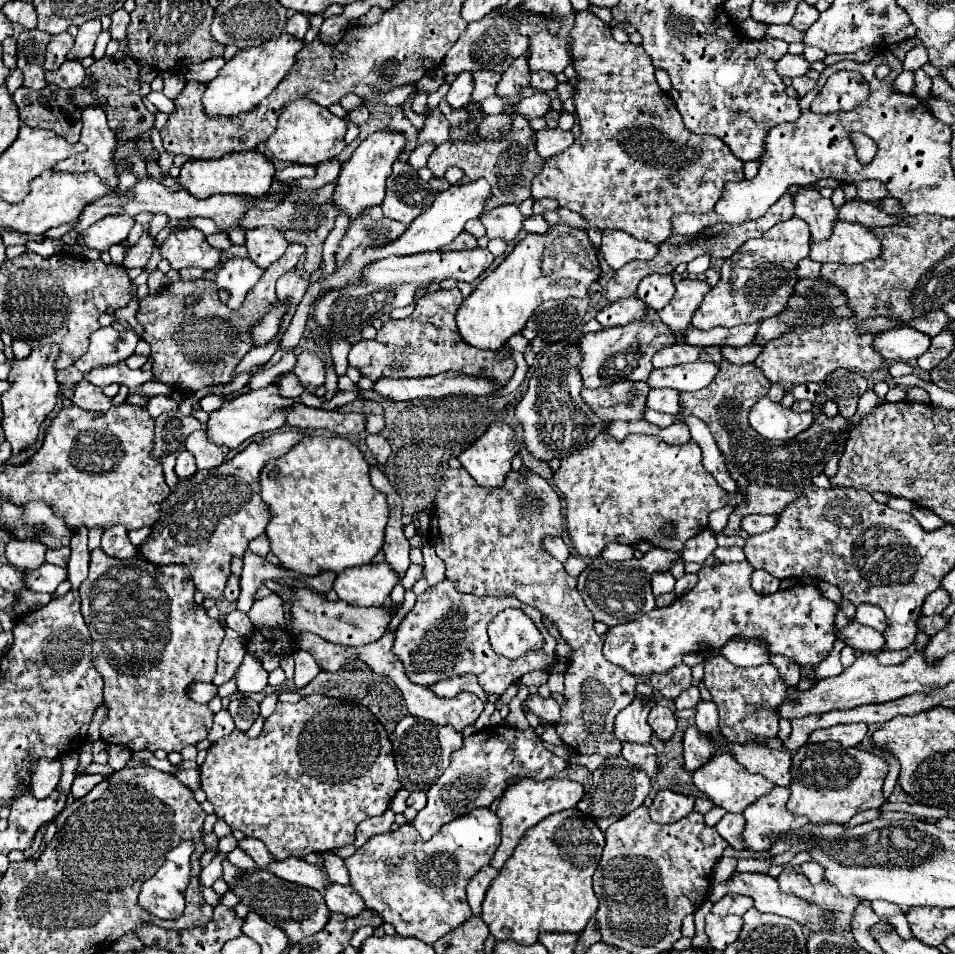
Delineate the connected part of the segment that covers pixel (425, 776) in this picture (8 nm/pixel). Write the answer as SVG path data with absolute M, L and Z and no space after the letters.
M405 716L403 720L399 720L391 736L391 742L393 742L393 756L397 762L399 780L403 788L427 792L449 766L451 754L463 746L463 734L457 732L453 726L439 726L423 718Z

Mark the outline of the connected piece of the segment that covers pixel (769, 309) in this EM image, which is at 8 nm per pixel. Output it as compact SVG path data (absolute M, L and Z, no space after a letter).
M791 218L787 222L775 224L757 240L747 240L735 256L729 256L721 266L721 280L715 288L707 292L701 306L691 318L691 328L711 330L715 326L735 326L749 324L755 320L771 318L787 308L791 288L795 286L797 260L809 254L809 224L801 218Z

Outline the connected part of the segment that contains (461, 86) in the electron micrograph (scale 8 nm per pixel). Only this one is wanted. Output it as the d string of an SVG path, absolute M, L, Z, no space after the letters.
M463 72L451 84L451 88L445 96L445 102L451 106L451 110L461 110L461 108L467 108L467 104L471 100L469 96L471 96L471 74Z

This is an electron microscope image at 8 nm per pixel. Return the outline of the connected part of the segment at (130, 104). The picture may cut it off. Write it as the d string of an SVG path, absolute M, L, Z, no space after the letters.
M119 50L115 56L103 56L101 60L95 60L87 72L83 84L77 88L61 90L55 84L47 84L43 90L35 92L29 88L19 88L15 92L15 104L19 108L19 118L27 126L45 128L59 132L69 142L77 142L81 134L81 110L87 106L101 106L109 118L109 128L117 134L119 142L133 140L141 134L145 134L151 126L155 116L145 108L139 96L139 84L137 84L139 64L123 50Z

